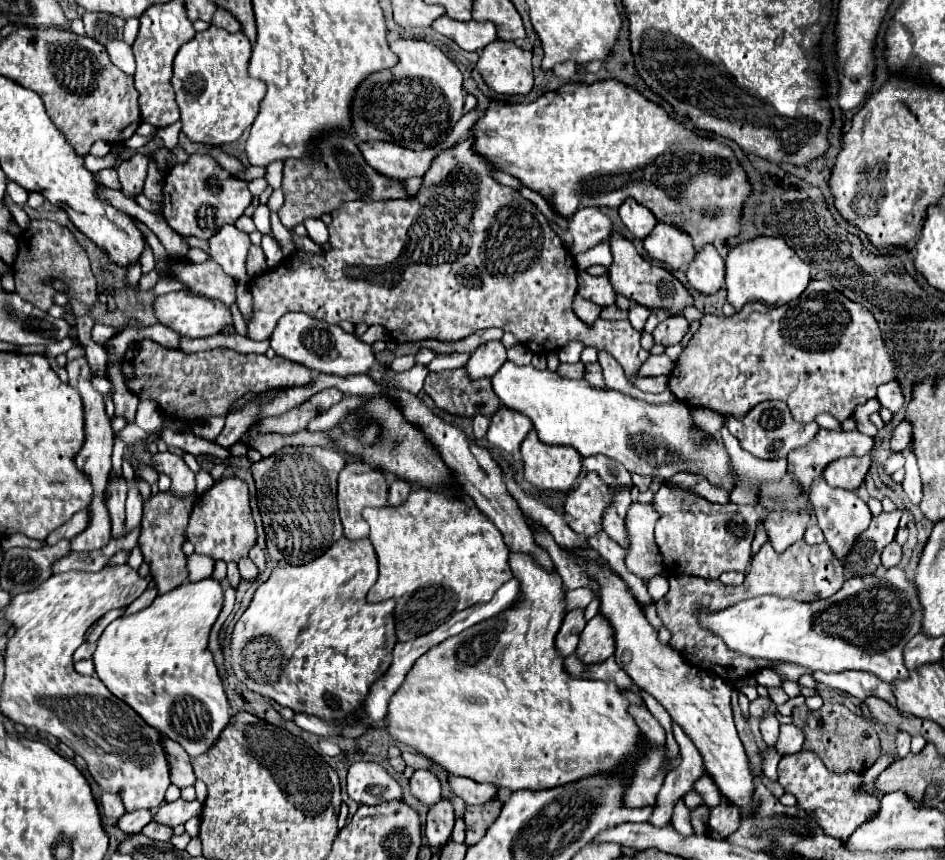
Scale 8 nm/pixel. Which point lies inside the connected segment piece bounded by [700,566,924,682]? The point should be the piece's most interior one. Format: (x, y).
(865, 626)

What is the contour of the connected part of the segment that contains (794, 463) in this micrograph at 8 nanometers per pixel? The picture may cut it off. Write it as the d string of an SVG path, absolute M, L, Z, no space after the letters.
M820 430L816 438L790 452L788 456L788 470L794 472L810 488L810 484L824 472L824 468L838 458L844 456L864 456L872 450L874 438L852 430L852 432L834 432L834 430Z

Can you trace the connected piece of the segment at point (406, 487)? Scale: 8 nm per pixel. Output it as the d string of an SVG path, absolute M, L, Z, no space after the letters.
M394 480L394 482L390 484L390 488L388 488L388 504L390 504L390 506L402 504L402 500L406 500L406 496L410 494L410 490L412 490L412 486L410 486L408 482L404 482L404 480Z

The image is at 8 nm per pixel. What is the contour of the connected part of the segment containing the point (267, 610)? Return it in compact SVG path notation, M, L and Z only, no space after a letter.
M340 538L338 544L334 544L326 556L320 556L318 560L310 562L310 564L304 564L304 566L278 566L272 576L256 590L254 598L252 598L252 604L248 606L248 610L242 614L242 618L236 622L234 626L234 632L232 632L232 668L234 668L234 674L236 678L240 678L252 692L264 696L264 698L270 698L286 708L292 708L296 712L306 712L306 714L312 714L312 716L318 716L322 720L334 720L334 722L344 722L348 716L356 714L368 692L370 692L370 686L386 674L386 670L390 668L392 664L392 650L396 646L396 634L394 634L394 602L380 602L380 604L370 604L366 602L366 594L368 590L374 586L378 578L378 560L376 560L376 552L374 552L374 546L370 544L368 538L362 538L362 540L348 540L348 538Z

